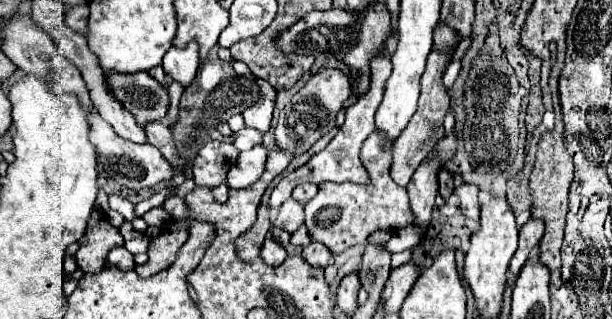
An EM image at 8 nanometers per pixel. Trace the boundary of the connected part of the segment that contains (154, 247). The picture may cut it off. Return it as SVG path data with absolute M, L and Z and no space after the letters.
M170 218L162 232L150 240L148 244L148 262L136 266L136 272L142 278L148 278L160 270L166 270L178 256L178 250L188 240L190 224L188 220L174 220Z

